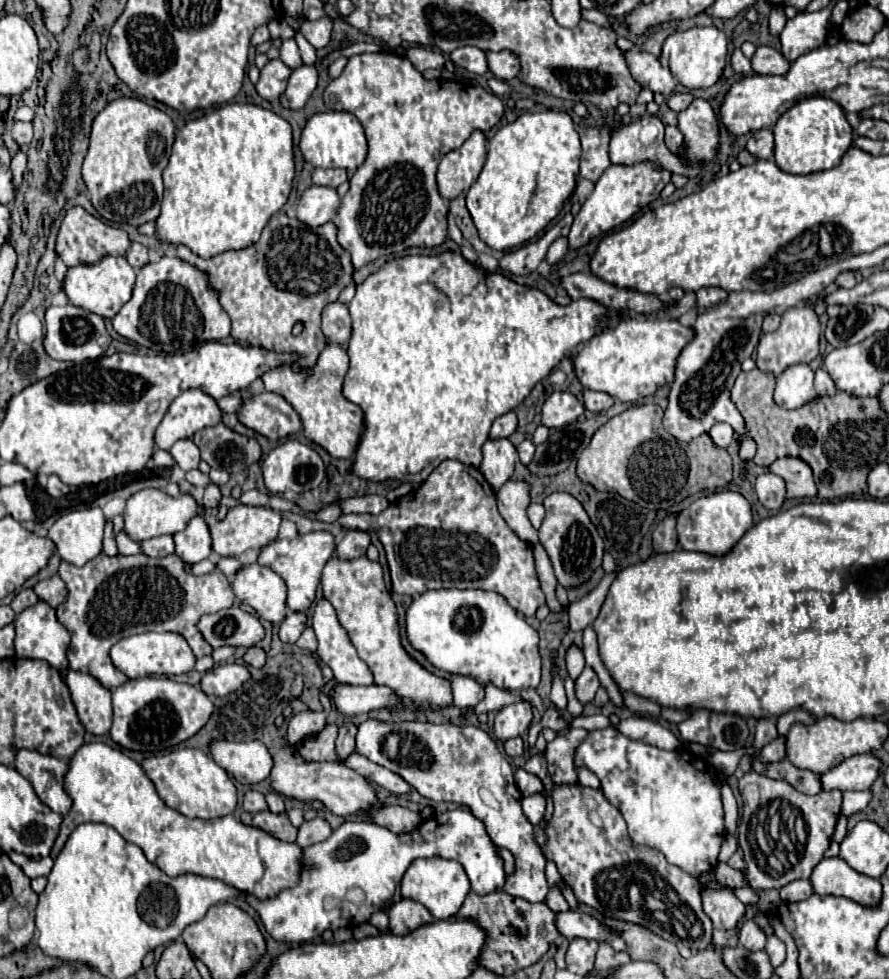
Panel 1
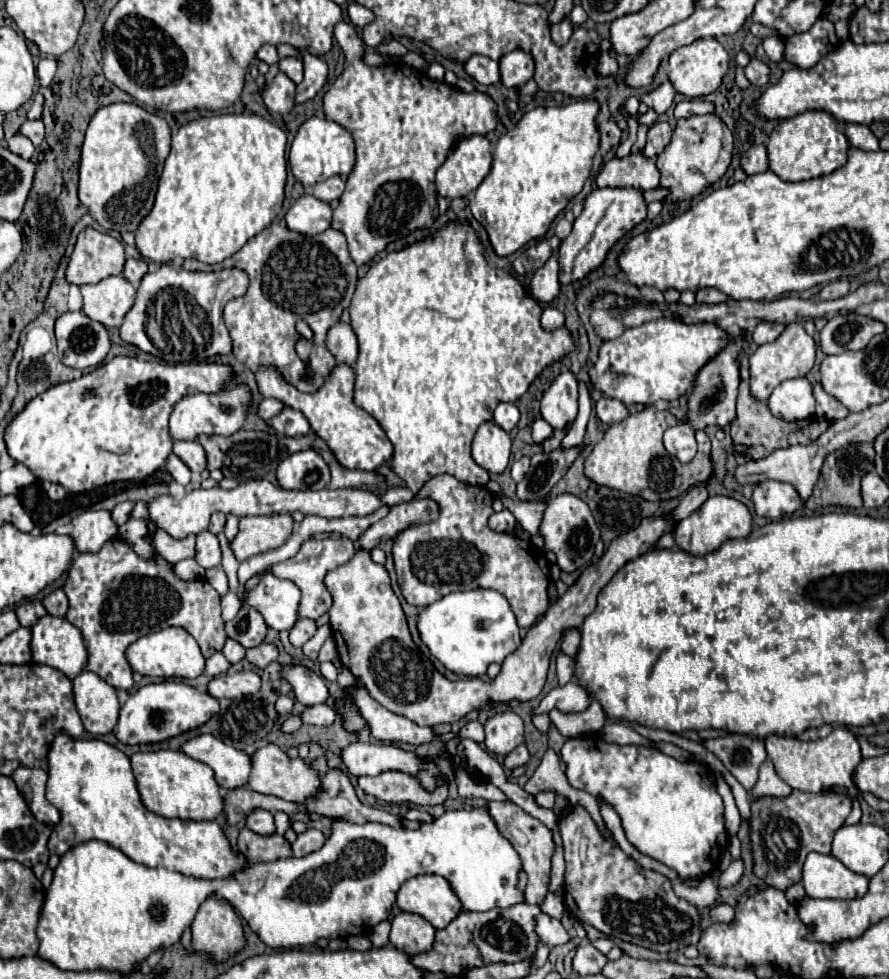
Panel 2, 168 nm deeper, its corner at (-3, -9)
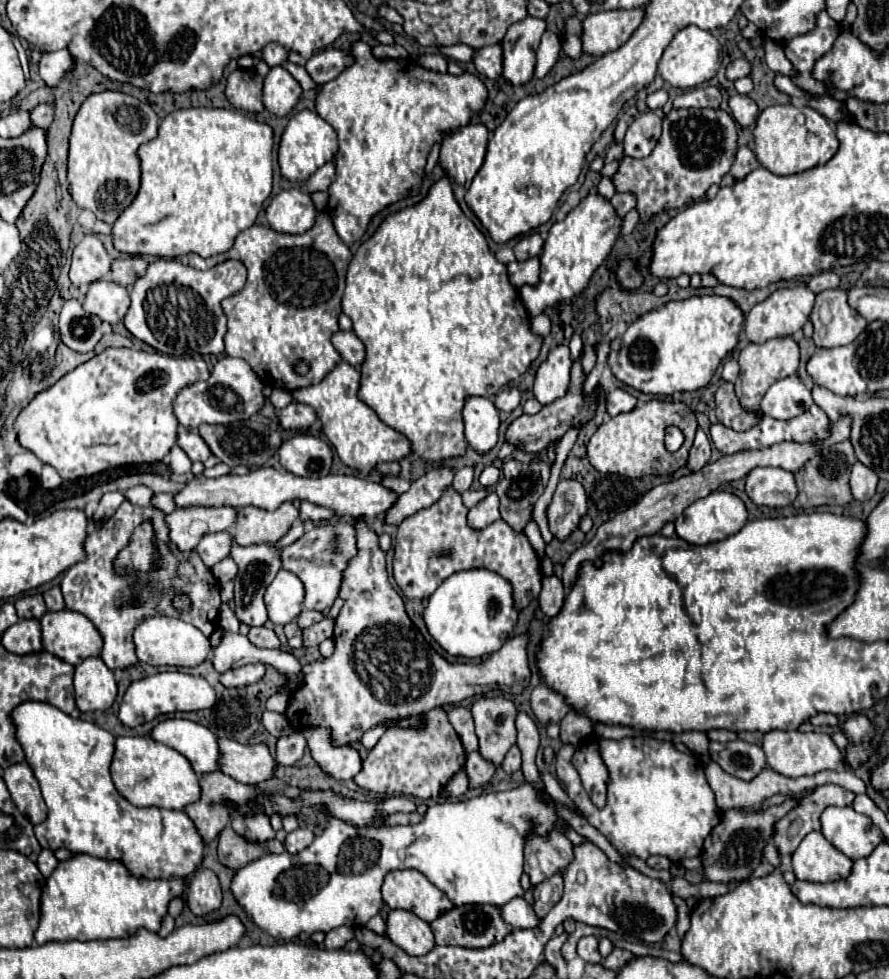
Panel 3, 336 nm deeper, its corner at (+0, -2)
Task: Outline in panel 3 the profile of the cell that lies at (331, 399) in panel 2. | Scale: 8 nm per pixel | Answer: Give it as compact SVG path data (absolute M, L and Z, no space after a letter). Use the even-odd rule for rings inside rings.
M342 360L320 384L298 388L296 392L292 392L292 398L296 402L308 404L316 410L316 414L322 422L322 432L334 446L340 460L346 466L368 474L380 462L402 460L404 456L408 456L410 442L404 434L388 428L370 406L366 406L358 400L358 396L356 396L358 386L360 386L360 372L354 366L350 366L346 360Z

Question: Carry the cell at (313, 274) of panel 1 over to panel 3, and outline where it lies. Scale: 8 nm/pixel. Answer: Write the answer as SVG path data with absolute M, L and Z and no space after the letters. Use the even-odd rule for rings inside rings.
M320 212L316 224L306 234L280 234L270 226L254 224L236 236L228 252L210 258L188 254L188 264L206 270L230 258L240 260L248 268L248 280L238 294L222 302L228 318L228 332L224 336L226 354L246 360L266 386L280 384L292 392L318 384L340 362L340 354L334 350L330 336L338 330L340 302L352 260L352 252L336 236L330 216ZM296 360L310 362L306 376L294 372Z

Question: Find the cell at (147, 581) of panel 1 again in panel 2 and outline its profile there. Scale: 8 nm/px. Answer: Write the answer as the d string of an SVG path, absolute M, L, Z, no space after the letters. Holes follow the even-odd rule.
M119 535L109 539L97 553L79 553L69 569L63 591L69 597L65 619L81 629L89 651L85 669L97 673L115 689L133 687L133 671L127 663L125 649L135 639L161 631L167 625L187 629L197 639L205 659L217 651L217 631L219 651L225 645L227 635L221 619L219 593L205 579L181 581L173 573L171 563L159 553L153 559L139 557Z

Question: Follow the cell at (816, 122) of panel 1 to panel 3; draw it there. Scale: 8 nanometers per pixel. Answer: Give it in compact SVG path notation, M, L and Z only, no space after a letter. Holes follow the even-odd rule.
M792 104L770 106L758 116L754 128L754 144L756 144L754 152L760 164L772 174L780 174L780 176L798 174L814 166L826 164L838 152L836 126L830 124L814 108L810 106L796 108Z

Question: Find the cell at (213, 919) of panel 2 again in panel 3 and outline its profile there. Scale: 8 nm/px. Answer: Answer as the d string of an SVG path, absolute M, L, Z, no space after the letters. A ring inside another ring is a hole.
M200 870L192 876L186 902L194 916L208 916L222 906L222 890L212 870Z

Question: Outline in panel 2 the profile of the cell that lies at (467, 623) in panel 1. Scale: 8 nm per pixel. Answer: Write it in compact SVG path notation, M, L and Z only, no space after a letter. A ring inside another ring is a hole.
M473 589L449 593L419 613L419 633L429 651L453 673L479 677L489 663L503 659L519 647L519 627L507 599L495 589Z

